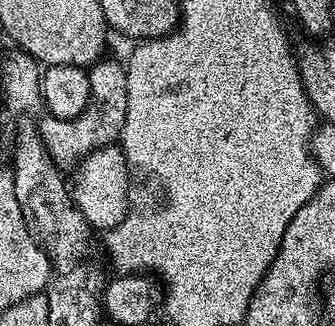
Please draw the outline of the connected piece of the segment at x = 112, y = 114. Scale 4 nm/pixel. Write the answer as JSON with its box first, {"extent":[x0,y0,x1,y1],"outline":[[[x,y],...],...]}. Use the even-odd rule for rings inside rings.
{"extent":[39,57,127,168],"outline":[[[102,57],[101,61],[88,67],[91,96],[83,113],[67,121],[46,115],[42,117],[42,122],[39,122],[44,146],[47,147],[53,161],[62,168],[72,167],[81,159],[86,158],[92,150],[114,145],[121,137],[121,129],[127,116],[126,63],[116,62],[115,59],[109,57]]]}

